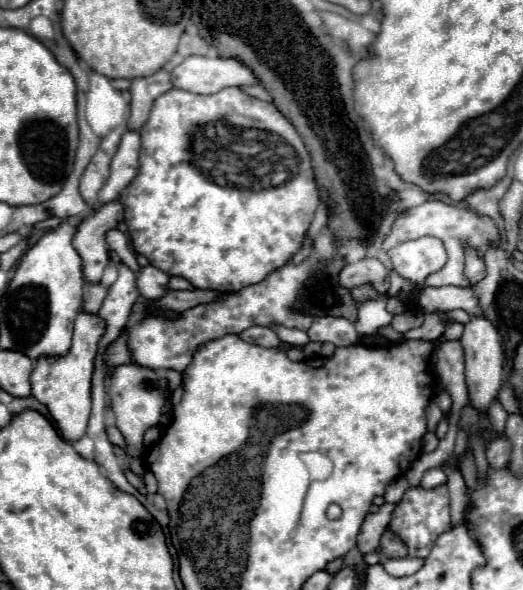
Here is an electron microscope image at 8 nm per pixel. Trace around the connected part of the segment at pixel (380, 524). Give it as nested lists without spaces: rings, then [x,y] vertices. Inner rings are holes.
[[[382,504],[378,512],[366,516],[366,522],[362,524],[360,534],[358,534],[358,550],[360,550],[362,554],[374,552],[374,550],[378,548],[378,540],[380,540],[382,532],[384,532],[384,530],[388,528],[388,524],[390,524],[390,516],[392,516],[394,506],[396,506],[396,504]]]

